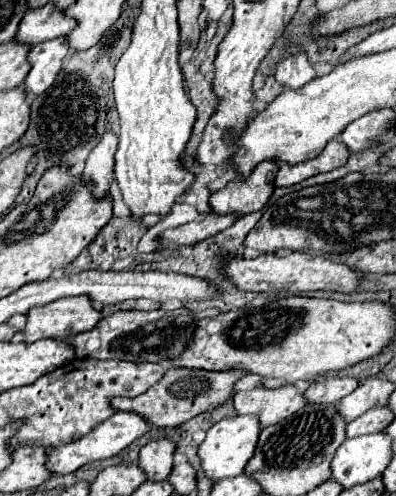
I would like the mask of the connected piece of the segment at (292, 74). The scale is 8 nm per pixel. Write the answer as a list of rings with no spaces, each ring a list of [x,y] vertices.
[[[302,52],[292,54],[284,62],[280,62],[278,68],[276,68],[276,80],[280,84],[292,88],[292,90],[298,90],[298,88],[306,86],[306,82],[312,82],[314,78],[316,78],[316,72],[308,64],[306,54],[302,54]]]

